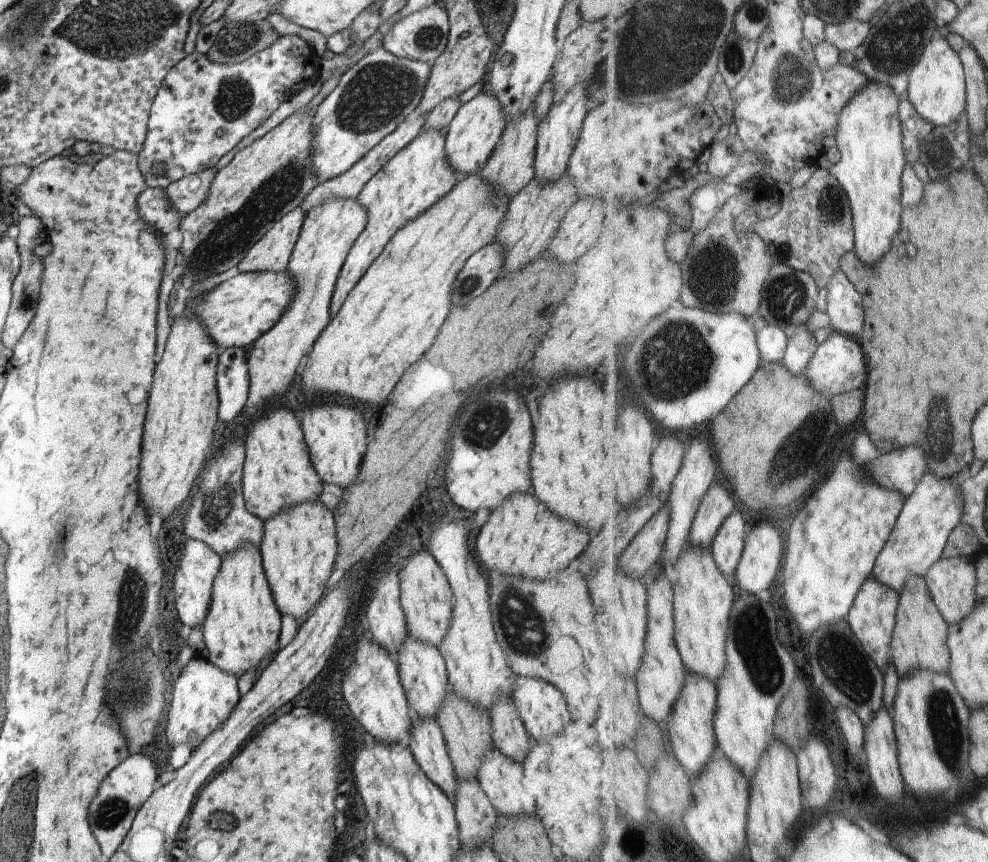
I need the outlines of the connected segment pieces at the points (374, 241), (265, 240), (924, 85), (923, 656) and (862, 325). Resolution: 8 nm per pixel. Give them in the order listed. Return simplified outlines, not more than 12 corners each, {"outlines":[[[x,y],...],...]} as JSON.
{"outlines":[[[447,128],[421,131],[362,187],[368,222],[331,298],[340,310],[394,233],[448,194]],[[298,206],[248,249],[235,272],[286,271],[304,219]],[[947,36],[911,76],[909,98],[936,126],[969,108],[967,65]],[[929,580],[901,592],[892,642],[902,677],[953,663],[951,622]],[[844,270],[834,273],[829,310],[834,330],[862,336],[864,294]]]}

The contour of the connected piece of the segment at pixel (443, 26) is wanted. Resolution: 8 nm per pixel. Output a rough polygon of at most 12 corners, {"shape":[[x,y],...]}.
{"shape":[[437,3],[386,32],[394,56],[430,66],[444,52],[449,14]]}

